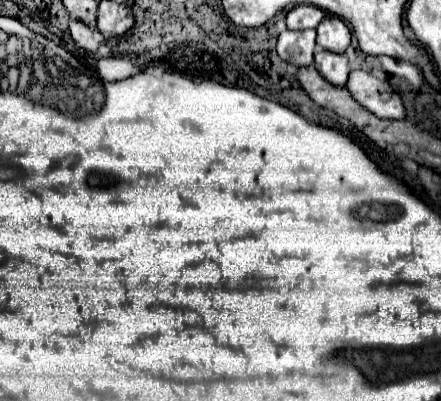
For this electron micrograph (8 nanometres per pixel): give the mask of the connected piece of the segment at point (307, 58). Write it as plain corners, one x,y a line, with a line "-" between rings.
284,30
278,36
278,54
294,66
310,66
316,44
316,30

